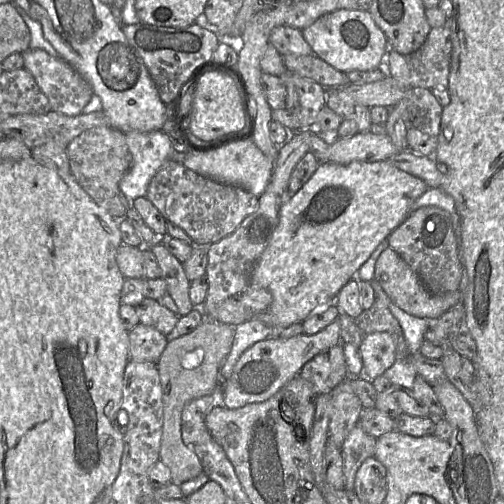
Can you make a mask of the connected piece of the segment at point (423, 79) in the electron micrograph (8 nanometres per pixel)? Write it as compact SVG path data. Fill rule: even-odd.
M450 20L442 27L431 28L424 44L415 52L403 55L391 51L389 55L388 75L406 82L411 87L433 89L437 86L447 88L452 54Z

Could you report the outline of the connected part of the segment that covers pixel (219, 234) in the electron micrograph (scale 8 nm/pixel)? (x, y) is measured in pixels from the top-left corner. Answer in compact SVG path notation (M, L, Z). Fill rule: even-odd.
M170 159L152 178L146 198L159 210L165 219L182 228L192 239L194 246L208 247L232 234L243 220L254 213L259 204L256 197L246 189L217 182L187 169L179 159Z

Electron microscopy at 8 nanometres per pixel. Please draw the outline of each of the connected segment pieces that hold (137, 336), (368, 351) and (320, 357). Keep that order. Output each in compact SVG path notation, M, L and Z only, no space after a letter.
M139 323L129 332L130 359L156 364L168 342L159 331Z
M387 332L364 336L358 350L363 361L362 377L370 381L383 375L396 360L395 343Z
M342 344L316 355L302 367L298 375L310 381L319 395L332 392L350 377Z

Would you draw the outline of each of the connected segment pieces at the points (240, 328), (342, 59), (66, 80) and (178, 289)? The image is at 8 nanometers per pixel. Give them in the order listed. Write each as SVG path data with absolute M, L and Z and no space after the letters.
M252 319L235 327L232 348L221 367L221 379L227 380L240 356L257 342L270 338L272 327Z
M336 10L317 19L302 34L314 55L344 73L378 69L388 42L368 10Z
M29 48L23 52L24 68L34 77L41 91L47 96L51 109L67 116L82 114L94 95L91 85L66 61L51 56L42 49Z
M162 242L147 248L151 249L157 259L161 270L160 278L165 281L167 293L178 308L177 315L183 317L189 314L195 307L189 297L191 282L185 274L183 264L168 251Z

